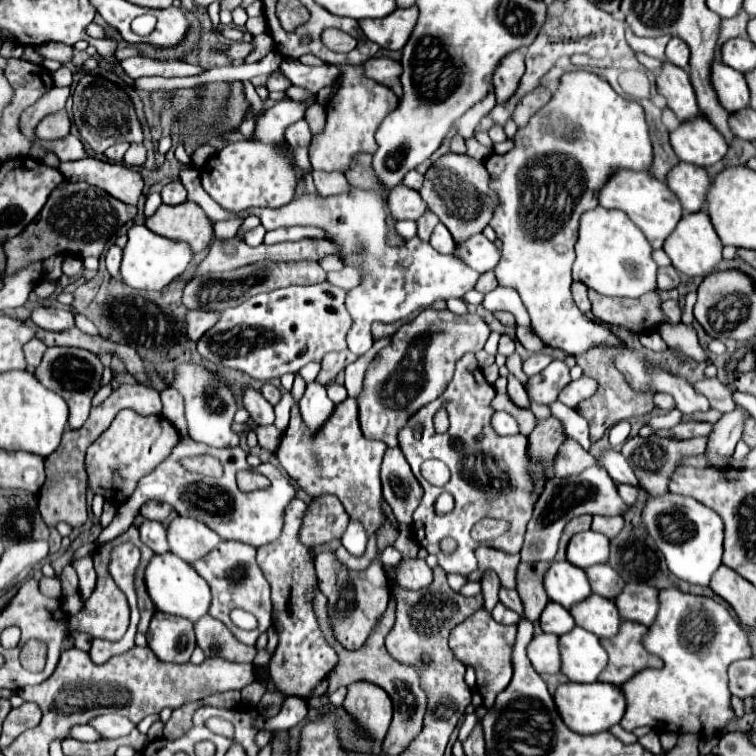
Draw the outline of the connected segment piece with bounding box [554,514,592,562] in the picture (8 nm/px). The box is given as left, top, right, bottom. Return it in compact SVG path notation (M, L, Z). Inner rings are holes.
M584 514L584 516L578 516L578 518L572 518L564 532L562 532L562 538L560 538L560 548L558 548L558 554L554 558L554 562L560 562L560 560L566 560L566 546L568 546L568 540L578 534L578 532L584 532L584 530L590 530L590 524L592 524L592 516L590 514Z

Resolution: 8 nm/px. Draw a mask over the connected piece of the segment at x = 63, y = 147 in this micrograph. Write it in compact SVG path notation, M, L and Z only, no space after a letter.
M68 136L68 138L56 140L56 142L40 140L40 144L42 144L46 150L52 150L62 162L66 162L66 160L80 160L80 158L86 156L84 146L82 146L82 142L80 142L76 136Z

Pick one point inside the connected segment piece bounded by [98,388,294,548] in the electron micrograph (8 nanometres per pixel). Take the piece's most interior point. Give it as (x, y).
(255, 518)

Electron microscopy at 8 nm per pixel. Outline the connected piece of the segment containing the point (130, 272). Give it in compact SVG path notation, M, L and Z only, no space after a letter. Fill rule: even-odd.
M134 224L127 232L128 244L124 246L124 258L120 266L120 280L136 290L162 290L166 288L174 278L178 278L188 262L192 260L190 246L184 246L184 242L166 240L154 232L150 232L144 224Z

